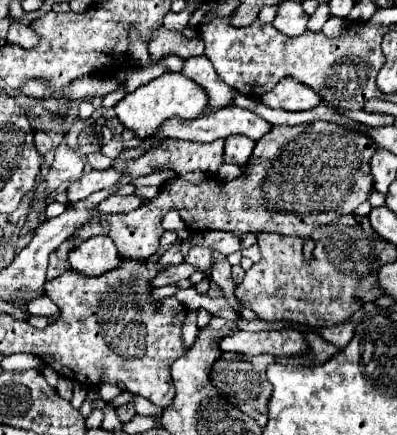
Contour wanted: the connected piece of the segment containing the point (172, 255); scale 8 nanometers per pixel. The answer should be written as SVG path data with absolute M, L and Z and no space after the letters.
M176 240L176 242L160 256L160 262L168 264L168 266L176 266L176 264L184 262L184 256L182 256L182 252L180 252L180 246L182 246L182 240Z

